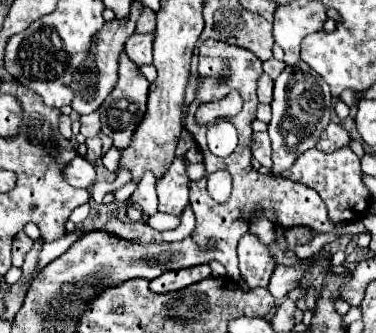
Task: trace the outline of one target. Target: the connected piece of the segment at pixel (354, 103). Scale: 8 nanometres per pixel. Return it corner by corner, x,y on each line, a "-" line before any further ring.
346,89
346,91
344,91
344,93
342,93
342,95
340,95
340,99
342,99
342,101
344,101
344,103
346,103
346,105
350,105
350,114
349,116
354,120
357,110
358,110
358,104
359,101
358,99
355,98
355,92
350,90
350,89

